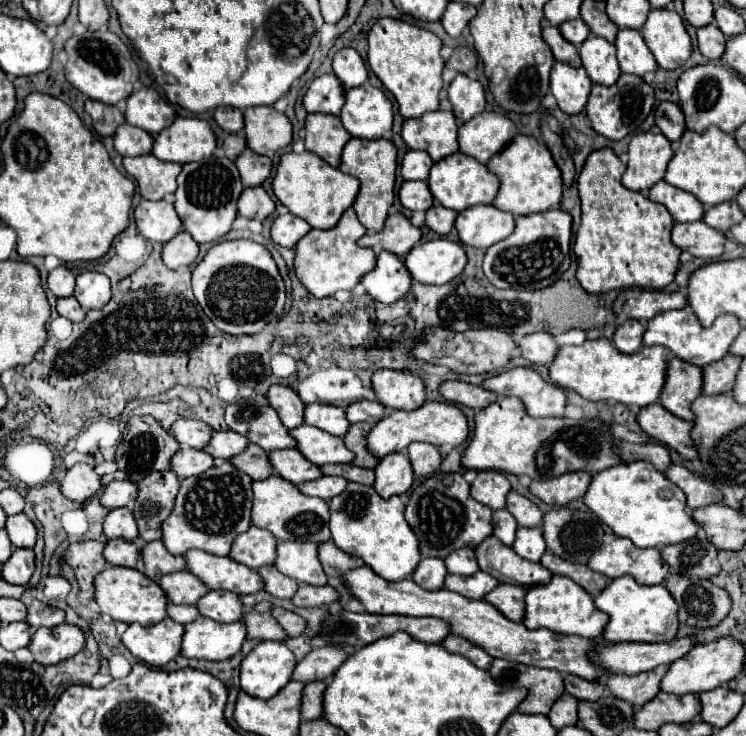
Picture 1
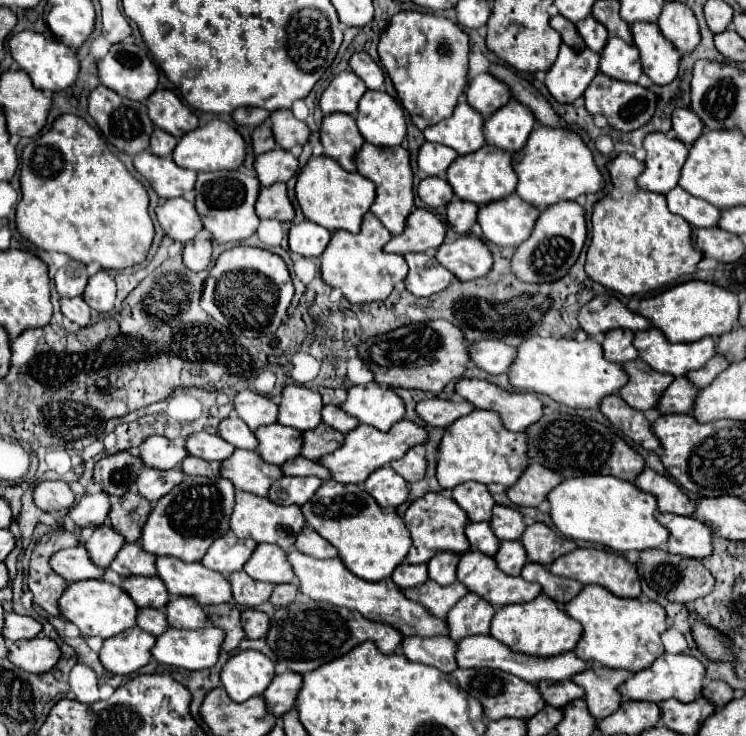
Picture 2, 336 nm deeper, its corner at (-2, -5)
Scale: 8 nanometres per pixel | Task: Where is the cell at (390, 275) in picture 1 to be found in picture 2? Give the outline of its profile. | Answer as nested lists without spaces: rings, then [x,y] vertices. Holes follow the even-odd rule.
[[[404,254],[408,262],[408,274],[404,278],[406,290],[414,296],[432,296],[444,290],[452,282],[452,274],[436,262],[432,254]]]

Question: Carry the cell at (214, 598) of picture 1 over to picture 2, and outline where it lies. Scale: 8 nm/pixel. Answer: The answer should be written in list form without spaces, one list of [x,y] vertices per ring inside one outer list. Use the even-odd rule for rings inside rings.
[[[186,596],[172,598],[170,604],[166,606],[166,616],[172,628],[194,630],[194,628],[202,628],[208,622],[208,614],[204,612],[204,608],[194,598],[186,598]]]

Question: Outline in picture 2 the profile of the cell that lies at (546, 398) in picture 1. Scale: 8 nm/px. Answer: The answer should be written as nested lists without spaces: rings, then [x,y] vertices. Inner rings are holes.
[[[458,380],[458,396],[474,404],[474,408],[496,410],[512,432],[524,432],[544,414],[544,404],[530,392],[506,392],[488,380]]]

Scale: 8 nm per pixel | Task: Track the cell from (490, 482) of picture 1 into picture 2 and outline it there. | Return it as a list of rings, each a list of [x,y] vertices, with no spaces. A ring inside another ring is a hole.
[[[464,482],[452,490],[452,498],[462,506],[472,522],[488,522],[492,518],[492,508],[496,502],[484,484]]]

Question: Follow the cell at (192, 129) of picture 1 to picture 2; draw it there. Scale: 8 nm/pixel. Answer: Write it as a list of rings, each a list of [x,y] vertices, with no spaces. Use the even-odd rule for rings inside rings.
[[[212,120],[204,126],[198,126],[196,130],[184,134],[172,152],[172,160],[178,166],[194,170],[194,172],[212,172],[212,170],[238,168],[244,160],[244,154],[246,154],[246,144],[244,144],[242,136],[230,124],[226,124],[222,120]]]

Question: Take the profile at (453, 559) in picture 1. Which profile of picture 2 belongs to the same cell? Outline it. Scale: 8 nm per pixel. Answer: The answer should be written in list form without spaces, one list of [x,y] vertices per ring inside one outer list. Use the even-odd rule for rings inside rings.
[[[440,552],[428,562],[428,576],[430,580],[438,582],[440,586],[448,586],[456,582],[456,570],[458,570],[460,556],[452,552]]]

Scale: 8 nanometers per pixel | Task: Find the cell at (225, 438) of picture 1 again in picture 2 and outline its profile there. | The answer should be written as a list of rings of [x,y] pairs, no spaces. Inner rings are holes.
[[[198,432],[198,434],[192,434],[188,440],[186,440],[186,450],[190,456],[198,456],[198,458],[204,458],[204,460],[226,460],[236,448],[222,440],[220,436],[216,434],[208,434],[208,432]]]

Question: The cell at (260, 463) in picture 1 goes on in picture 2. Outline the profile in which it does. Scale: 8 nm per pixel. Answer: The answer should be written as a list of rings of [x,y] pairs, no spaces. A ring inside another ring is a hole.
[[[188,456],[182,462],[182,470],[188,476],[220,476],[220,468],[222,468],[222,462],[208,462],[196,456]]]

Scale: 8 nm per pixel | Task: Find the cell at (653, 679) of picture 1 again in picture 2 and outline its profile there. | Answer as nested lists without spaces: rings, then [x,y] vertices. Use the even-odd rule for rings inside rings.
[[[596,664],[594,670],[578,674],[574,682],[586,690],[586,702],[590,714],[596,720],[602,720],[620,708],[622,694],[618,692],[618,688],[624,684],[624,680],[632,676],[634,672],[630,670],[614,670]]]

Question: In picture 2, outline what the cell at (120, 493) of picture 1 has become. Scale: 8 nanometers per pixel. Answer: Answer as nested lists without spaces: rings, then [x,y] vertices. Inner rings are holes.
[[[106,492],[84,494],[82,500],[70,508],[70,518],[80,528],[104,524],[108,520],[108,514],[110,514],[110,496]]]

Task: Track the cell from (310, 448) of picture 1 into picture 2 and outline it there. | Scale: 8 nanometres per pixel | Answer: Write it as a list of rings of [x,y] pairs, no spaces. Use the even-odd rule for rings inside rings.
[[[270,424],[262,426],[256,432],[258,438],[258,454],[276,466],[282,466],[284,462],[298,458],[304,446],[302,432],[296,428],[288,428],[282,424]]]

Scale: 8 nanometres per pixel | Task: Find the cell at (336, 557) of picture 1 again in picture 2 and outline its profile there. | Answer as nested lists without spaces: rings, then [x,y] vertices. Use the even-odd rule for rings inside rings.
[[[306,528],[298,538],[296,538],[296,550],[302,554],[308,554],[312,558],[336,558],[338,552],[332,548],[330,542],[320,538],[312,528]]]

